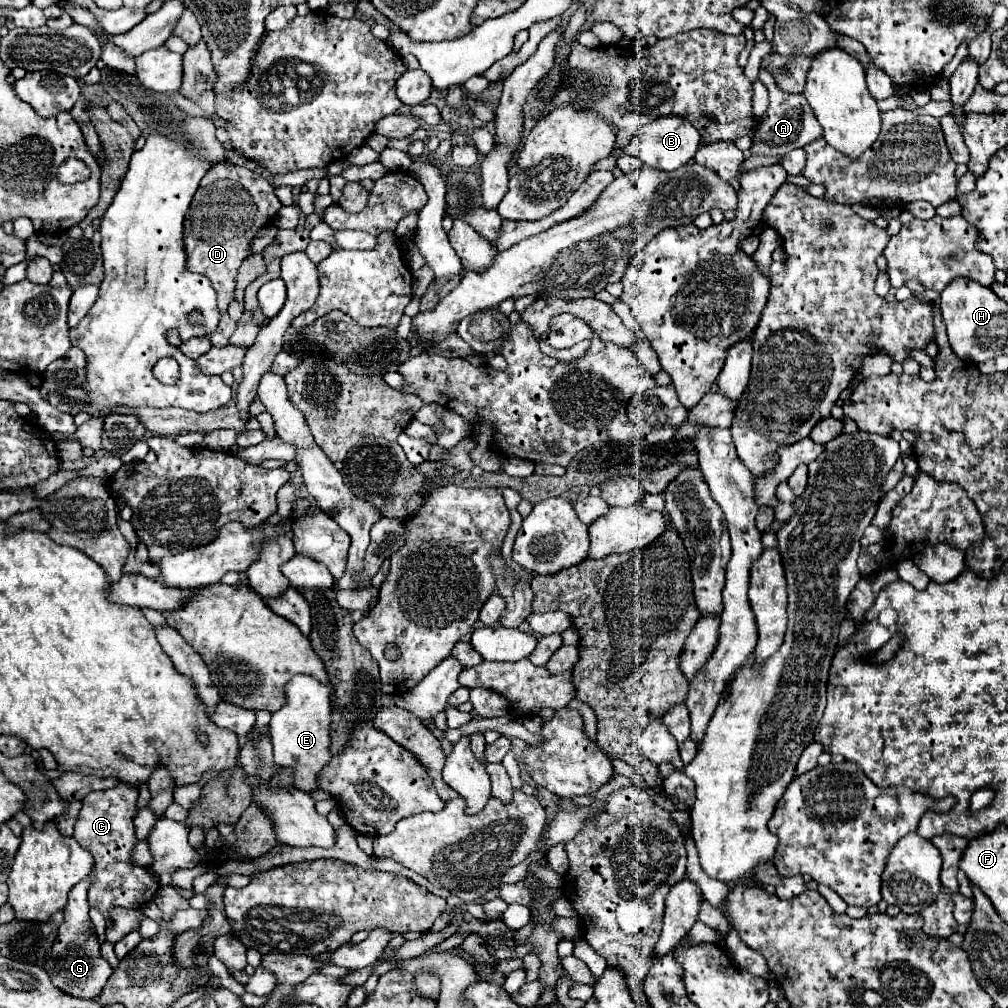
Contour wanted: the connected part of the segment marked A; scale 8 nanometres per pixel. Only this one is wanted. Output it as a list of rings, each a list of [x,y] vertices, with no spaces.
[[[767,68],[759,70],[759,78],[769,90],[769,108],[767,108],[767,112],[763,116],[761,128],[757,130],[757,134],[753,138],[753,146],[751,146],[753,156],[787,154],[787,152],[791,152],[795,148],[801,148],[801,146],[809,144],[811,140],[817,140],[817,138],[823,136],[823,128],[819,128],[819,122],[815,120],[815,114],[811,112],[811,106],[807,104],[803,94],[783,92],[775,84],[775,80],[771,78],[771,72],[767,72]]]

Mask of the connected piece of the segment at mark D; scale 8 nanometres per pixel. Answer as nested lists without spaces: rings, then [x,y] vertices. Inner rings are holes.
[[[229,160],[217,162],[201,180],[199,190],[193,196],[191,208],[185,220],[185,252],[187,266],[193,272],[205,274],[219,300],[219,308],[223,312],[223,320],[219,328],[207,336],[213,346],[227,346],[231,334],[235,332],[237,322],[227,314],[227,306],[233,300],[235,278],[241,262],[251,254],[251,240],[265,226],[271,224],[281,208],[279,198],[275,196],[275,188],[261,174],[233,164]]]

